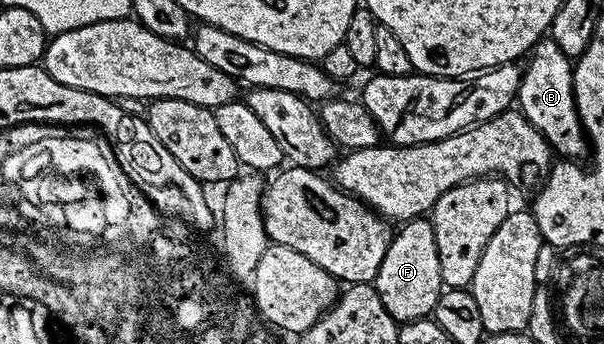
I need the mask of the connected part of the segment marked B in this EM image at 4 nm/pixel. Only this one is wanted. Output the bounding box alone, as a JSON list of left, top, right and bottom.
[516,37,586,160]

